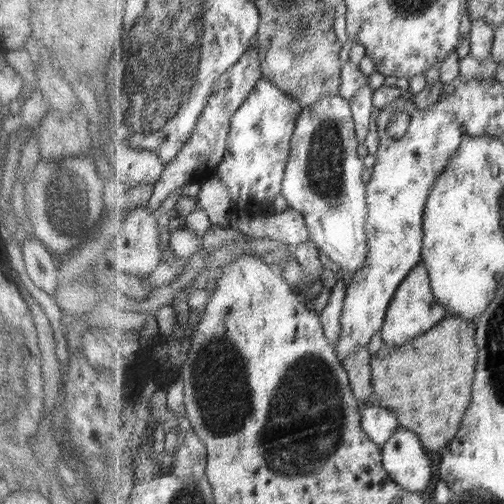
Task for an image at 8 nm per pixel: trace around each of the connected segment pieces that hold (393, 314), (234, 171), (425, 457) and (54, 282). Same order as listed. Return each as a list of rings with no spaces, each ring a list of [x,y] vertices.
[[[421,262],[410,272],[401,286],[397,289],[396,295],[389,305],[381,336],[384,344],[391,346],[403,346],[416,336],[424,335],[449,316],[446,308],[437,302],[432,293],[431,279],[427,267]]]
[[[263,77],[234,114],[225,158],[215,172],[231,195],[231,210],[263,215],[263,206],[267,202],[272,204],[279,194],[283,195],[282,184],[292,154],[292,138],[302,109],[295,97],[289,96],[272,80]]]
[[[399,429],[381,449],[384,467],[403,491],[423,494],[429,488],[433,482],[430,452],[415,432]]]
[[[26,238],[23,242],[19,242],[19,245],[29,280],[41,292],[52,296],[56,286],[60,283],[59,274],[63,270],[53,265],[49,252],[37,238]]]

